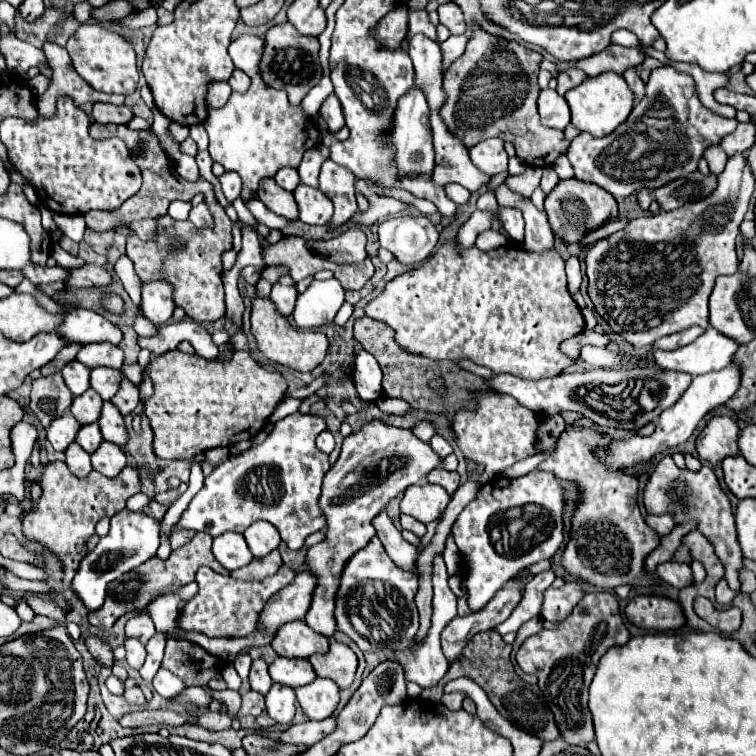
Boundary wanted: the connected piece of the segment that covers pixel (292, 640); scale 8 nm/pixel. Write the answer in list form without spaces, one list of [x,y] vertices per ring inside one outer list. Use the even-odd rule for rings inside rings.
[[[294,620],[276,632],[272,648],[278,652],[278,656],[308,658],[316,652],[328,652],[328,638],[314,632],[304,620]]]

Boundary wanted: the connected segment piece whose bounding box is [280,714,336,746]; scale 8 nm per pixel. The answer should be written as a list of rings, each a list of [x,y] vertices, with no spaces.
[[[328,716],[322,722],[302,722],[302,724],[292,724],[284,734],[282,734],[282,742],[290,742],[290,744],[316,744],[320,742],[324,736],[328,736],[330,732],[336,730],[336,716]]]

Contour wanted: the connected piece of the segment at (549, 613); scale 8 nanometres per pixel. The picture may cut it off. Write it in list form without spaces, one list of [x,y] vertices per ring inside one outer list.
[[[570,580],[562,588],[548,588],[544,592],[544,604],[540,616],[544,620],[564,620],[572,608],[584,598],[584,582],[582,580]]]

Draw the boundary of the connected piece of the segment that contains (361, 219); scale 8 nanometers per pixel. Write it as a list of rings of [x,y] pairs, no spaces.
[[[356,180],[356,190],[362,192],[364,198],[369,202],[366,212],[356,210],[356,214],[350,218],[350,222],[356,224],[356,226],[368,226],[370,228],[380,218],[393,216],[396,212],[401,212],[407,206],[407,204],[393,197],[381,196],[374,193],[364,180]]]

